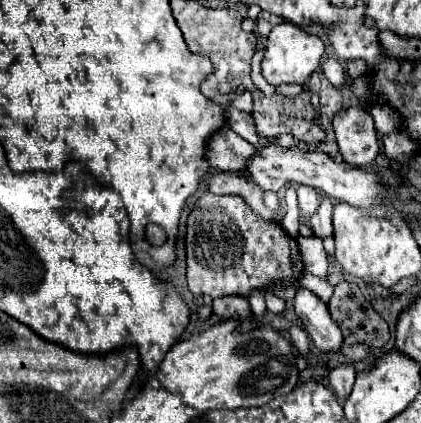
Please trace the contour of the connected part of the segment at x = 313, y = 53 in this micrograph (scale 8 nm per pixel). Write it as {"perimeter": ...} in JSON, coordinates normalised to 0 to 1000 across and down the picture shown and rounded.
{"perimeter":[[[675,52],[675,57],[656,61],[637,85],[632,128],[627,128],[627,142],[622,142],[622,180],[646,203],[665,203],[665,199],[713,199],[713,203],[722,203],[727,189],[741,180],[741,170],[760,156],[765,128],[770,128],[770,99],[755,85],[722,76],[703,57]]]}

